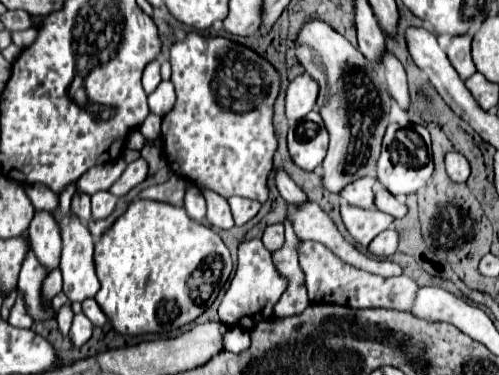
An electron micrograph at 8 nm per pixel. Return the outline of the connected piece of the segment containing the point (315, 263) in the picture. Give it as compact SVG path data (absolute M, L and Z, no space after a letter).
M314 241L300 243L300 265L306 275L306 287L310 303L338 303L354 309L396 309L396 311L410 311L414 305L414 295L418 291L418 283L406 275L400 277L378 277L374 273L356 269L336 257L328 247Z

